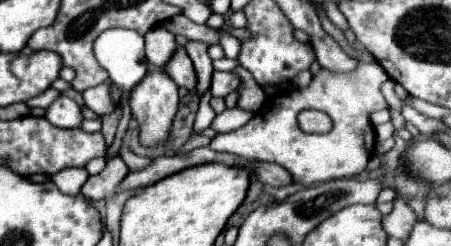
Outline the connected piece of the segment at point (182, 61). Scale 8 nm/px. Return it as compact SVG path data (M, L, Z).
M179 47L171 61L165 65L165 71L173 77L173 81L179 87L185 87L189 93L195 93L195 67L185 51L185 47Z

